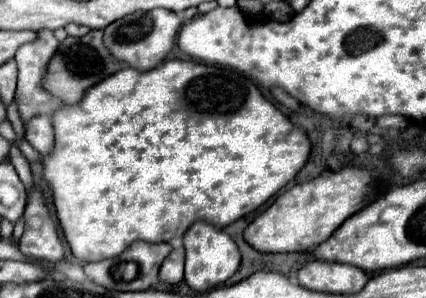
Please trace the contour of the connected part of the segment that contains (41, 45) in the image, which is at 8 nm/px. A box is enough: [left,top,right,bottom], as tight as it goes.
[16,30,64,124]

